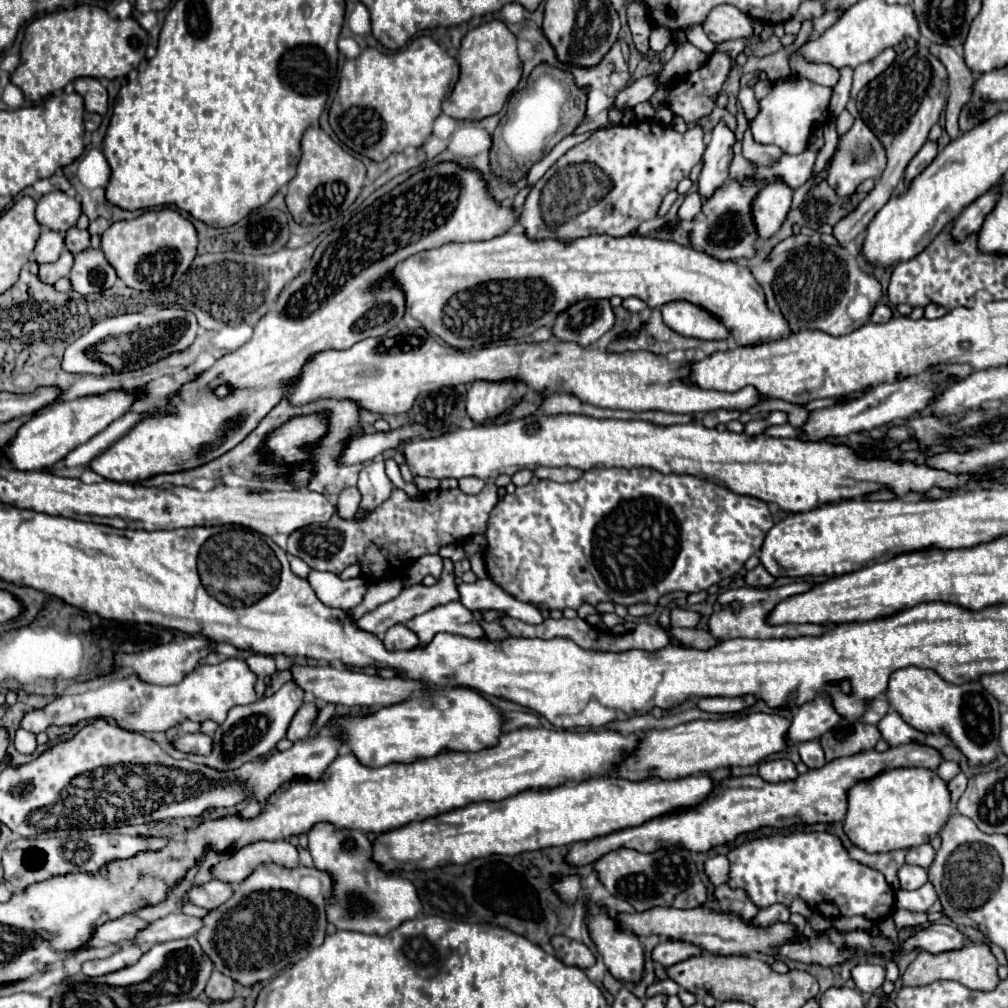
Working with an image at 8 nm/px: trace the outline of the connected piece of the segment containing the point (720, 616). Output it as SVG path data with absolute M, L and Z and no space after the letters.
M794 582L794 584L788 584L788 586L780 586L780 588L762 588L762 590L756 590L756 588L732 588L732 590L726 590L726 592L720 594L720 602L728 604L732 600L738 600L742 604L742 610L738 614L734 614L730 608L722 608L720 612L712 614L712 618L708 622L710 624L710 632L716 638L796 638L796 636L818 636L826 628L832 628L834 624L826 624L826 626L820 626L820 624L768 626L766 624L768 612L780 600L784 600L788 596L794 596L794 594L800 594L800 592L806 592L808 588L810 588L810 584L806 584L806 582Z

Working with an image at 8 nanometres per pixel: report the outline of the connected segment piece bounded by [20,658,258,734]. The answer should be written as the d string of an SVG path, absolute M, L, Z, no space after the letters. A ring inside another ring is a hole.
M228 658L214 666L198 666L180 684L174 686L154 686L140 682L130 668L124 668L114 676L76 683L74 688L67 688L44 708L36 708L24 714L20 720L20 728L38 734L44 732L48 726L74 726L80 720L94 718L114 720L120 728L132 732L166 732L186 718L194 722L214 720L216 724L222 724L230 708L246 706L258 700L254 684L256 674L248 668L244 660L238 658Z

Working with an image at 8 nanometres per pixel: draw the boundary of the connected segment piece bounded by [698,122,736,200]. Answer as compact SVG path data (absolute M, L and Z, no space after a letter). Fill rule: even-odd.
M720 122L712 130L710 142L702 158L704 168L698 178L698 194L702 196L702 200L708 200L708 196L712 196L716 188L722 188L728 182L728 166L732 160L734 142L736 142L734 132L730 132L726 124Z

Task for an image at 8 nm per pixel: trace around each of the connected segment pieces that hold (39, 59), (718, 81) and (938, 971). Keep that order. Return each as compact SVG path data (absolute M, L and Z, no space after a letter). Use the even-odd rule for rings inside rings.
M87 3L71 9L59 8L28 24L20 66L12 72L10 82L16 84L28 102L40 102L54 90L62 90L76 78L120 78L136 70L148 46L148 32L134 20L112 18L106 10Z
M712 54L708 64L698 68L696 72L684 76L684 82L676 82L670 86L666 96L666 106L674 116L684 118L686 124L696 124L704 116L710 116L714 110L712 96L722 90L722 84L730 72L728 54Z
M968 940L968 944L956 952L944 952L938 956L932 956L928 952L918 952L916 960L908 966L908 970L902 976L904 986L926 986L926 984L932 984L936 980L954 980L954 982L964 984L970 990L990 992L1000 982L998 962L986 944L978 944L978 942Z

